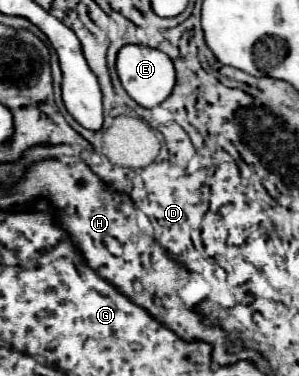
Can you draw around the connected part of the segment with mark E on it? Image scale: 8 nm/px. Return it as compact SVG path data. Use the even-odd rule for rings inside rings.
M125 45L117 53L117 75L119 75L123 89L141 107L157 107L159 103L163 103L171 95L171 91L175 87L173 61L163 51L143 47L143 45Z

